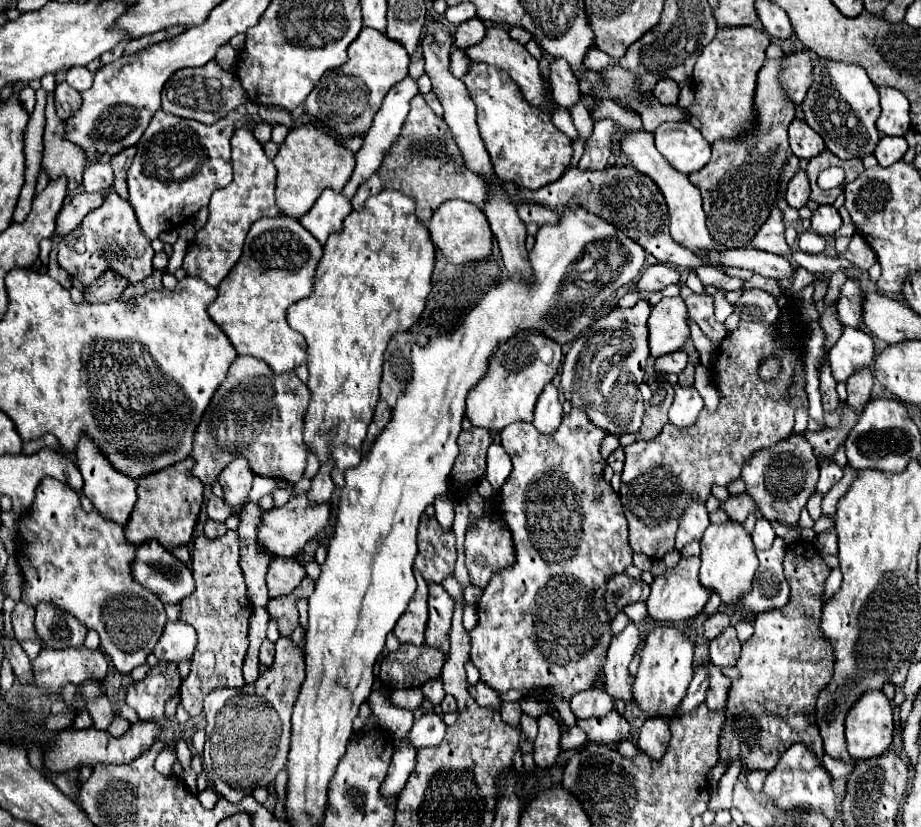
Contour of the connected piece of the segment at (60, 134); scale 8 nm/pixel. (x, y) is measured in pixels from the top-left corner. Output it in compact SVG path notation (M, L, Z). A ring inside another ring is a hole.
M54 92L46 96L46 124L43 134L43 162L41 166L49 172L51 180L65 176L69 190L75 190L81 186L81 174L91 164L89 156L83 148L77 148L77 144L65 140L65 124L55 114Z

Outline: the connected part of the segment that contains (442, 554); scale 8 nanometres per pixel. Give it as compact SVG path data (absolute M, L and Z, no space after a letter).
M435 518L421 522L417 534L419 554L415 558L415 568L421 572L425 582L441 582L453 574L457 548L453 530L443 530Z

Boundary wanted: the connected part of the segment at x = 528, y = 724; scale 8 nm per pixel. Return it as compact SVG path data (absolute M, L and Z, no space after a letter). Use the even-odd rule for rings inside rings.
M523 714L523 716L521 716L521 730L523 730L523 732L527 734L527 738L533 742L535 736L537 736L537 720L531 718L531 716L527 716L527 714Z

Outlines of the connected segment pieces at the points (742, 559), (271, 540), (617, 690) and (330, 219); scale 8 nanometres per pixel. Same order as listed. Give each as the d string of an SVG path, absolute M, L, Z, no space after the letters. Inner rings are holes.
M729 520L727 524L709 524L701 538L701 584L715 590L721 596L723 604L735 604L745 592L749 592L755 570L755 546L751 542L751 534L743 528L743 524L737 524L733 520Z
M307 492L293 496L285 506L271 508L263 512L263 522L259 526L259 542L273 556L295 556L303 550L303 546L325 526L329 526L331 504L309 504Z
M631 622L625 626L623 632L619 632L611 640L611 646L607 650L607 662L603 668L605 684L607 684L609 694L619 696L623 700L631 700L629 684L633 684L633 676L629 674L627 666L633 660L637 644L639 644L639 632L637 632L637 626Z
M327 188L313 204L313 208L299 218L299 222L313 236L317 236L321 244L325 244L329 234L339 232L343 228L343 218L349 212L351 212L351 200L345 194L333 192L331 188Z

